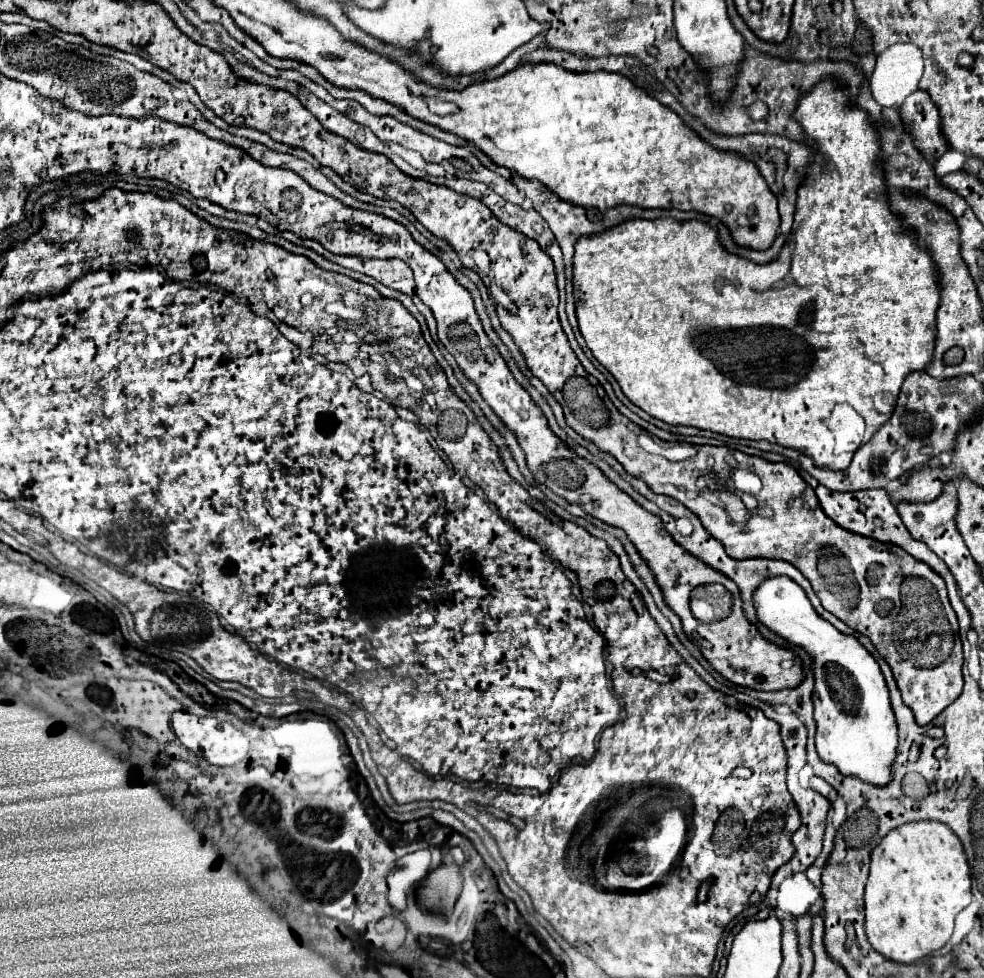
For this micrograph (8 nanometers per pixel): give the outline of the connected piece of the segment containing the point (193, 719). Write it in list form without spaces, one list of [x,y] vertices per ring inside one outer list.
[[[174,712],[172,730],[188,750],[192,750],[196,756],[206,758],[214,766],[234,766],[248,754],[248,738],[230,722],[218,722],[216,718],[202,718],[190,712]]]

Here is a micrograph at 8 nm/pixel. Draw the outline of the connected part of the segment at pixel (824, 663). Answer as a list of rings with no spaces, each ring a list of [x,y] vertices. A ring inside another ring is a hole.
[[[768,576],[752,592],[752,604],[758,620],[770,632],[800,646],[812,658],[818,756],[846,776],[886,784],[892,776],[890,764],[896,756],[898,734],[888,688],[874,656],[854,636],[846,636],[826,622],[812,608],[806,592],[788,576]]]

